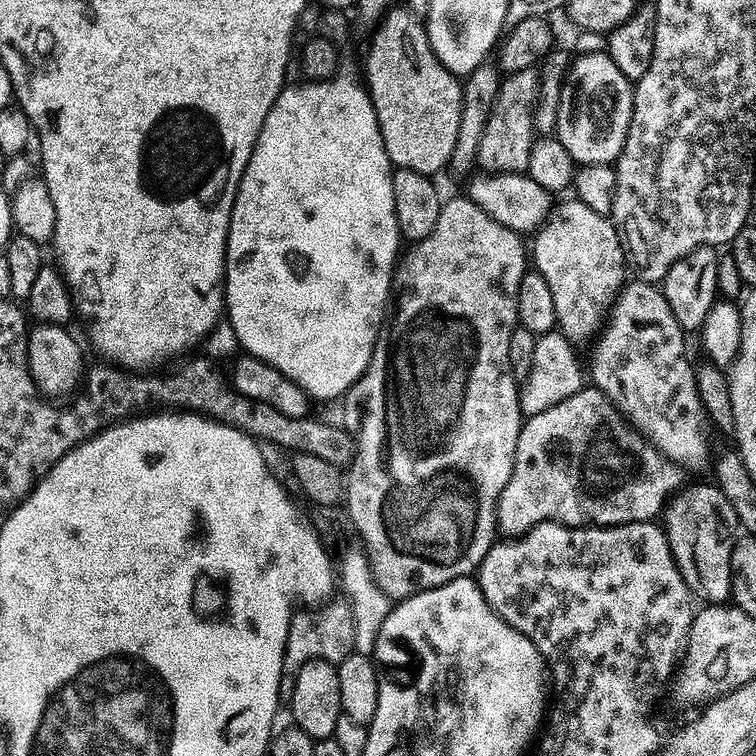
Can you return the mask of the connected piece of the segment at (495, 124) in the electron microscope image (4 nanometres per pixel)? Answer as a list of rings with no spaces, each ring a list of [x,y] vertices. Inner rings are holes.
[[[527,68],[509,72],[500,81],[496,100],[488,114],[480,138],[478,164],[483,171],[527,173],[530,162],[530,150],[534,143],[532,128],[536,105],[540,99],[540,78],[536,68]]]

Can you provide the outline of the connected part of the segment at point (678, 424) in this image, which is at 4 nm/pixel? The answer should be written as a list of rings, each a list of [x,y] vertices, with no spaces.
[[[632,278],[615,296],[606,323],[595,337],[592,372],[590,368],[591,383],[611,398],[621,413],[651,439],[659,452],[680,464],[686,464],[686,461],[692,459],[694,446],[700,446],[704,442],[700,436],[703,409],[696,389],[694,364],[688,361],[688,356],[684,353],[684,339],[686,333],[674,318],[670,302],[666,302],[663,291],[656,284]]]

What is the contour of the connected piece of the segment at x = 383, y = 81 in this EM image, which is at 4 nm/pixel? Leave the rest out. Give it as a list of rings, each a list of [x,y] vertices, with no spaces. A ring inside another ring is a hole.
[[[407,7],[388,8],[375,28],[376,33],[368,44],[368,57],[364,60],[363,79],[374,106],[374,114],[378,118],[384,149],[396,168],[418,170],[424,176],[432,176],[439,168],[440,171],[447,169],[458,142],[460,105],[464,102],[461,81],[456,73],[438,62],[430,46],[427,27],[422,23],[421,17],[409,12]]]

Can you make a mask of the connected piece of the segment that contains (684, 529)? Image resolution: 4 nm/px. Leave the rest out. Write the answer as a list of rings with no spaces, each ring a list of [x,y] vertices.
[[[715,483],[696,484],[693,488],[685,487],[668,501],[662,513],[662,527],[668,536],[668,545],[672,551],[674,562],[692,591],[697,601],[707,602],[709,605],[723,604],[732,594],[732,575],[730,574],[730,554],[738,535],[738,521],[734,506],[722,494],[722,490]]]

